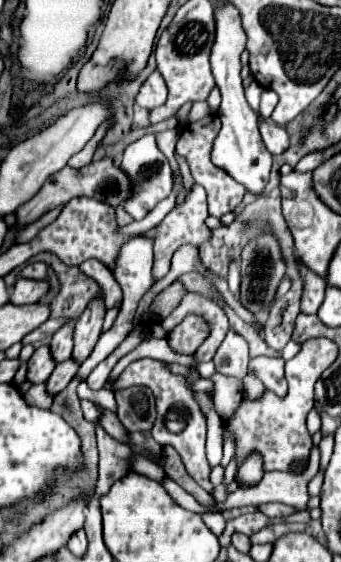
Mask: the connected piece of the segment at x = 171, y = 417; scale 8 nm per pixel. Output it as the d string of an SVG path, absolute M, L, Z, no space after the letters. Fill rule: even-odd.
M144 358L144 360L136 360L132 362L116 380L116 388L128 388L131 386L144 386L144 388L150 388L154 398L156 398L156 410L158 410L158 418L156 418L156 424L152 428L152 436L154 440L160 444L160 446L172 446L180 458L182 458L182 464L186 468L186 472L206 490L210 492L212 490L212 484L208 480L208 474L210 474L210 466L208 466L208 460L206 460L206 418L202 416L196 400L192 398L192 390L186 386L186 380L196 380L198 378L198 372L192 370L192 376L190 378L182 378L182 376L176 376L172 374L164 362L158 362L158 360L150 360L150 358ZM166 424L184 424L184 428L180 432L170 432Z

